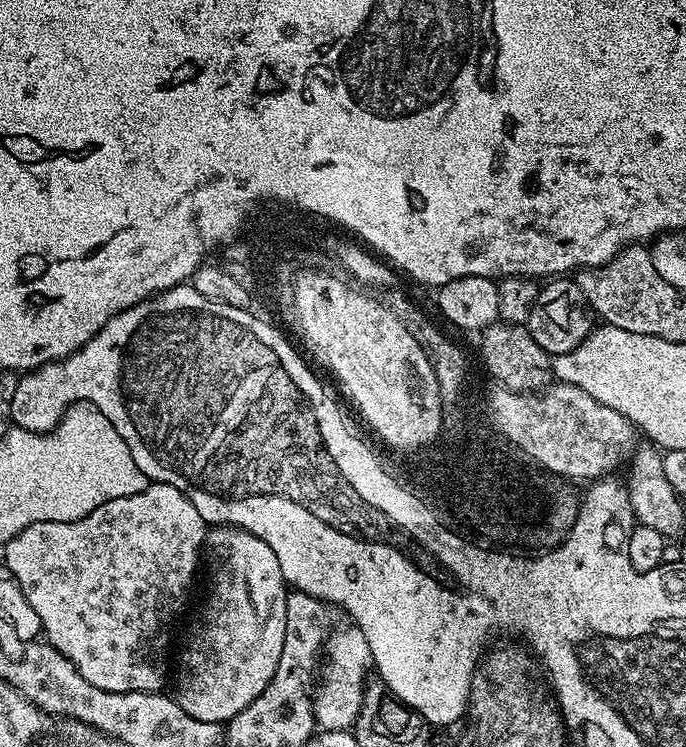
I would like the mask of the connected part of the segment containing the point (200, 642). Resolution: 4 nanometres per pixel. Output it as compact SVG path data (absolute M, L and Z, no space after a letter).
M235 526L209 527L206 532L202 556L206 561L206 568L208 564L208 597L205 598L204 605L201 606L200 613L197 614L196 621L192 624L188 645L180 652L180 669L177 672L175 669L174 672L174 680L176 676L174 698L182 706L182 710L186 710L186 714L190 714L190 718L223 725L225 722L233 720L242 710L246 710L246 706L250 706L250 702L254 702L254 698L258 698L258 694L262 694L262 690L266 690L270 678L274 678L274 674L278 670L278 658L282 658L282 642L286 642L286 602L290 585L284 579L282 566L278 566L278 558L274 555L274 550L270 550L270 546L266 542L262 542L262 538L250 534L245 528Z

